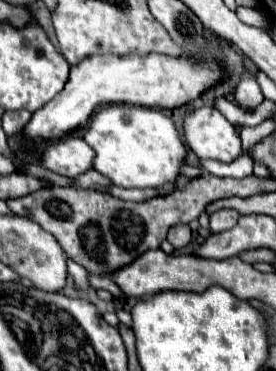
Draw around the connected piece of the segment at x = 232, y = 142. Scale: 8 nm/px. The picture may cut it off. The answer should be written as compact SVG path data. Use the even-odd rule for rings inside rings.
M215 107L195 109L185 119L185 139L201 159L231 163L243 155L241 137Z

